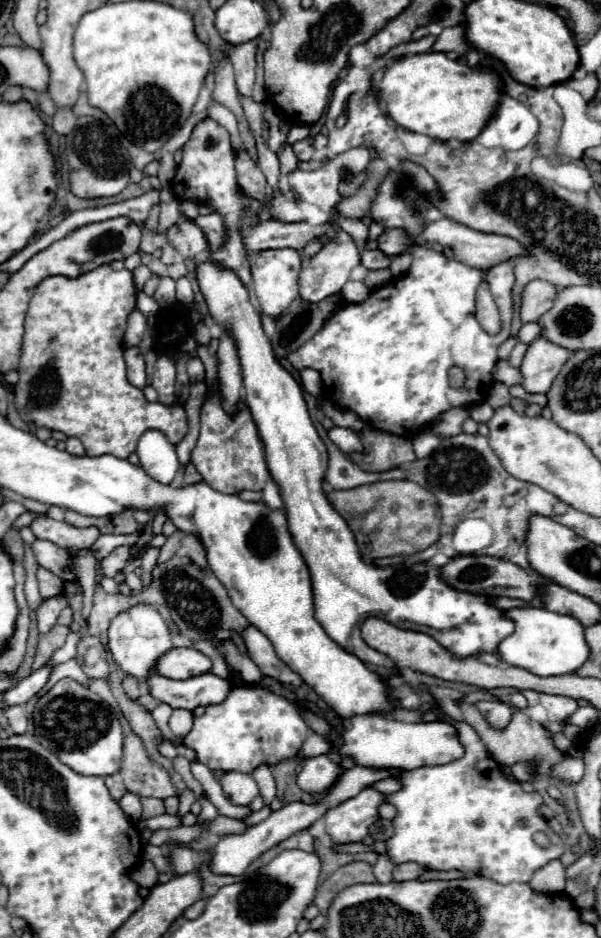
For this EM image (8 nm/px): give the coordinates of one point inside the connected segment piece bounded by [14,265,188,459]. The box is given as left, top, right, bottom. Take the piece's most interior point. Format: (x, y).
(73, 379)

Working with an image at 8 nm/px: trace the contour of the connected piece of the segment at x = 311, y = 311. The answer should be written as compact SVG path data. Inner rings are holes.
M332 295L332 299L324 299L320 307L312 307L312 303L296 299L296 303L278 319L276 333L270 339L276 359L286 357L288 353L302 347L308 339L312 339L328 319L338 297L340 295Z

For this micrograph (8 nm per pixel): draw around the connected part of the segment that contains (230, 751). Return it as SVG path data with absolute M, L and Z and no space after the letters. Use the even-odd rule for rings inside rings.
M238 685L230 689L222 703L208 705L204 715L194 717L194 725L182 743L194 749L196 761L212 771L252 773L260 765L292 759L308 733L310 727L288 699L258 685Z

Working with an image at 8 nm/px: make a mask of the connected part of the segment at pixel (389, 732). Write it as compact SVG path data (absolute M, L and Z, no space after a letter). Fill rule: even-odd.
M376 713L352 715L342 721L342 745L340 757L350 757L360 767L370 769L416 769L424 765L444 765L464 755L458 735L452 725L432 723L404 723L386 719Z

